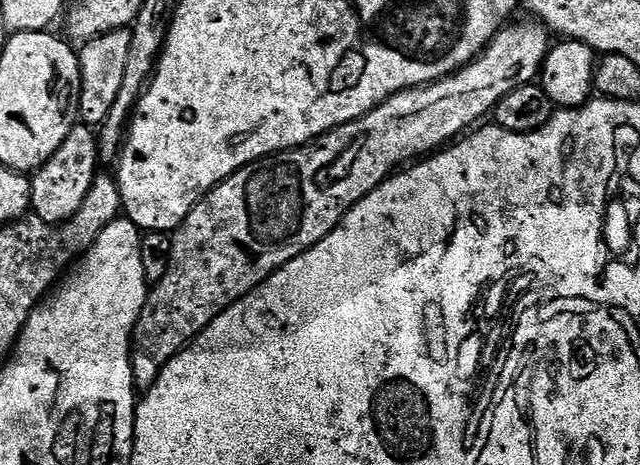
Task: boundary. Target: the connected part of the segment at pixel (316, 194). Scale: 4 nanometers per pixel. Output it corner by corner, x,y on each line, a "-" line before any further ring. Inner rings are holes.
512,23
504,26
491,39
484,52
454,76
425,84
421,88
406,88
403,92
393,94
384,104
378,104
376,108
369,110
359,120
335,128
319,139
312,140
310,144
304,144
302,148
277,152
263,160
246,164
228,180
222,180
202,200
198,200
171,236
169,270
165,270
165,278
161,278
161,282
148,291
147,301
135,324
131,369
136,389
151,388
163,367
196,336
201,335
211,325
213,318
248,296
278,268
285,267
305,250
317,246
321,238
328,236
339,225
341,218
352,206
361,202
361,198
368,196
396,169
416,158
426,157
442,149
448,142
462,137
468,129
480,123
478,120
482,116
490,117
497,102
501,102
505,94
513,94
513,90
521,86
536,83
547,53
553,47
553,40
542,24
527,23
531,24

